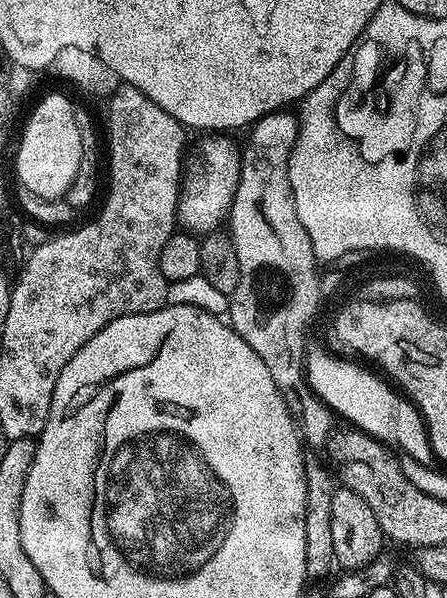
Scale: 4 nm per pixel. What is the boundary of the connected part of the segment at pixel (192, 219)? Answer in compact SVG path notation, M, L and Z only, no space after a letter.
M205 137L181 184L179 219L190 232L208 233L222 226L233 205L241 172L241 151L229 137Z

